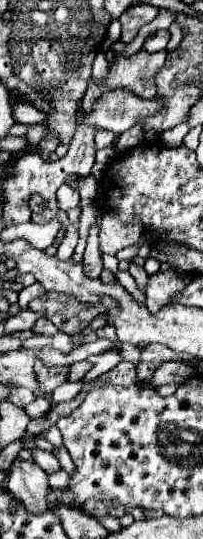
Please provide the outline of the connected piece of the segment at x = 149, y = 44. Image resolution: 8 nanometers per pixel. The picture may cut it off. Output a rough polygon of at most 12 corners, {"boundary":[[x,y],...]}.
{"boundary":[[158,30],[144,42],[144,50],[166,50],[170,32]]}

